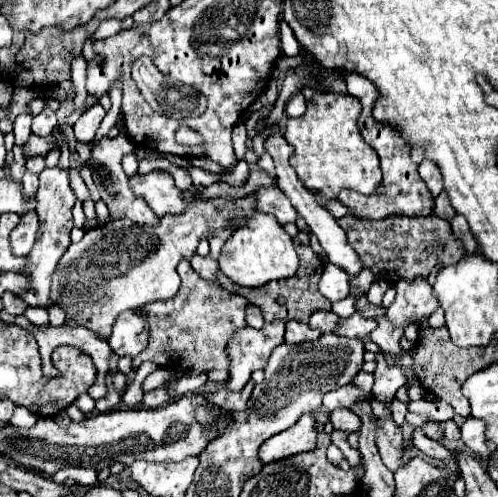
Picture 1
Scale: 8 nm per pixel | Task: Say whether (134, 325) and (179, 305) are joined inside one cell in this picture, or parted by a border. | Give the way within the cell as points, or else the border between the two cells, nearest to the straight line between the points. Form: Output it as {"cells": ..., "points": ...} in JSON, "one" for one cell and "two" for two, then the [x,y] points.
{"cells":"two","points":[[133,358],[139,355],[141,351],[144,351],[148,345],[148,328],[146,326],[146,321],[144,320],[139,309]]}

